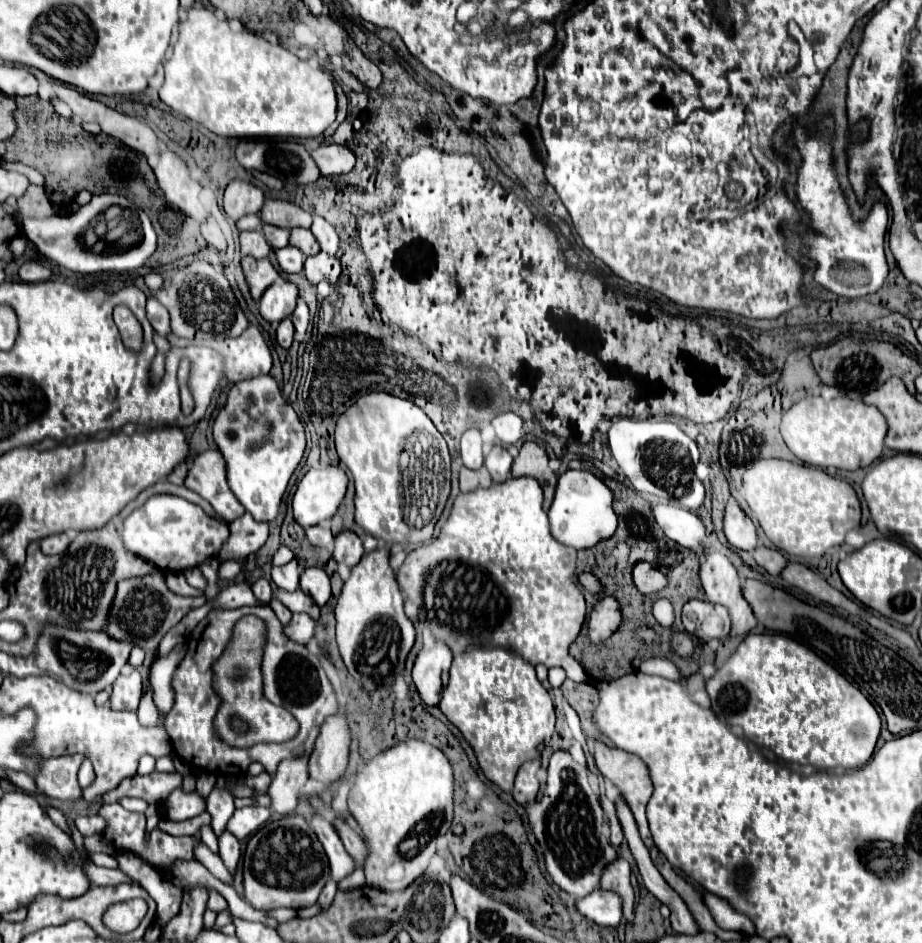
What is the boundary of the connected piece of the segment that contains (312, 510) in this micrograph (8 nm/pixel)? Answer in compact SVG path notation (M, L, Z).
M334 466L310 468L292 498L294 520L302 528L310 528L332 518L346 494L346 486L348 476L344 470Z

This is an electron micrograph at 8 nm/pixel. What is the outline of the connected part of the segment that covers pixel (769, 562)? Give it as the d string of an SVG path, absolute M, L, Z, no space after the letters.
M764 546L754 552L754 560L758 562L758 566L762 566L772 576L780 576L782 570L788 566L786 556L782 556L778 550L764 548Z

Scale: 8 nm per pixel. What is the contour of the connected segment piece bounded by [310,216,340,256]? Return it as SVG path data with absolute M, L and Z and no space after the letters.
M314 216L314 222L312 222L312 228L310 228L310 230L312 230L312 234L316 236L320 248L322 248L326 254L334 256L336 250L338 250L338 246L340 246L340 238L338 238L334 226L332 226L328 220L324 220L322 216Z

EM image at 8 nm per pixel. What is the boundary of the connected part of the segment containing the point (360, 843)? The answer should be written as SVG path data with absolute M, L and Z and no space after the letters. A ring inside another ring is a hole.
M334 822L334 826L344 842L346 852L352 856L358 868L364 868L364 862L368 858L368 846L364 838L358 834L358 830L354 830L354 826L346 826L346 822Z

